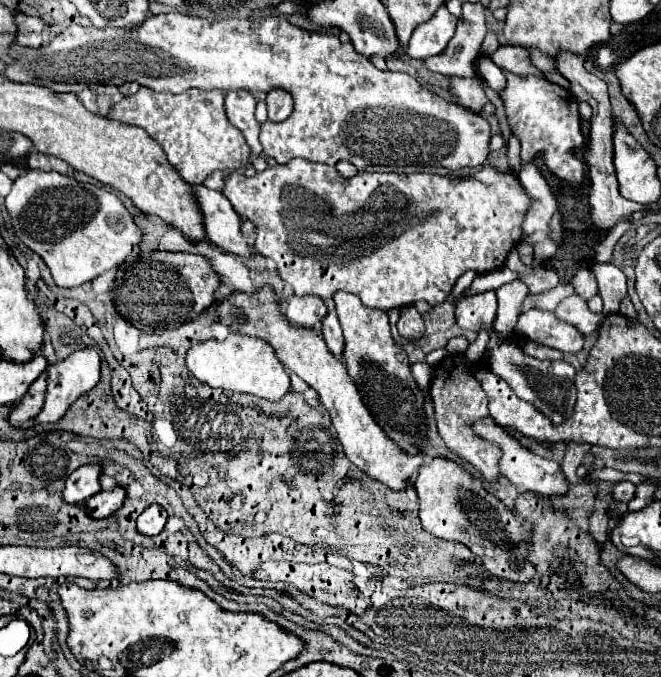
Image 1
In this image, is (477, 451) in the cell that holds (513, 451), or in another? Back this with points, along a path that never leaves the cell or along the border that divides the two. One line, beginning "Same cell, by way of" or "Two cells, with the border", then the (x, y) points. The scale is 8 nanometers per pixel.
Two cells, with the border (488, 415), (474, 421), (470, 427), (482, 441), (498, 446), (501, 453), (498, 469), (503, 480)

